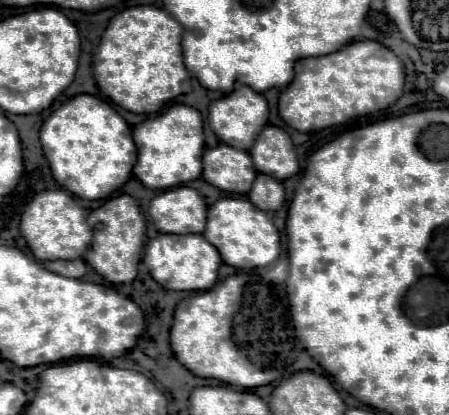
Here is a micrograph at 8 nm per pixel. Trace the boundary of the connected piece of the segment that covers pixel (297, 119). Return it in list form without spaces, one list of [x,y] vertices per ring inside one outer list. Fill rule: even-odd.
[[[353,41],[335,53],[299,59],[295,79],[279,95],[279,115],[297,131],[321,131],[391,107],[401,97],[403,83],[403,63],[391,49],[377,41]]]

